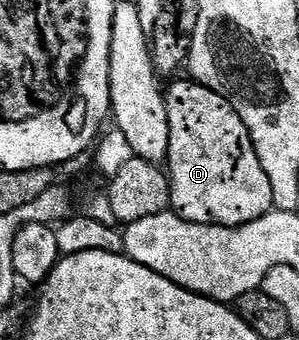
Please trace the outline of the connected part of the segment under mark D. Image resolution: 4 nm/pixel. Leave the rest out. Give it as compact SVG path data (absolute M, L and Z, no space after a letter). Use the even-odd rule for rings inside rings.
M194 81L175 83L165 91L169 113L169 153L165 171L171 184L171 207L191 223L212 223L218 227L240 227L266 215L273 207L273 189L255 152L251 135L241 117L225 97Z

